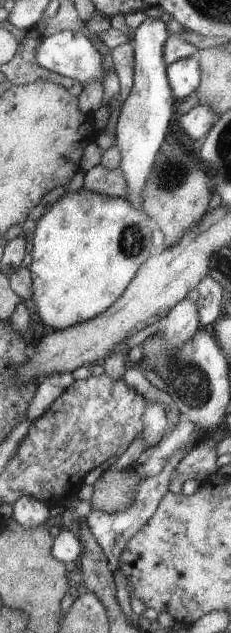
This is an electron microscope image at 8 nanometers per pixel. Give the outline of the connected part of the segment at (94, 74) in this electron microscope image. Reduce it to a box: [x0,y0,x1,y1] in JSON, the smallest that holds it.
[35,31,102,86]

